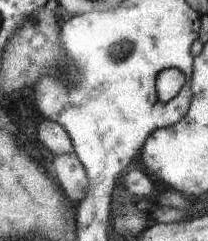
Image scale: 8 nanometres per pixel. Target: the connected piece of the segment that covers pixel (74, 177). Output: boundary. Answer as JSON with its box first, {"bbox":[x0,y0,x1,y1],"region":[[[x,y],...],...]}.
{"bbox":[53,154,89,204],"region":[[[64,154],[63,156],[53,156],[53,170],[57,180],[61,182],[63,190],[75,204],[81,202],[87,194],[89,182],[81,161],[77,155]]]}

